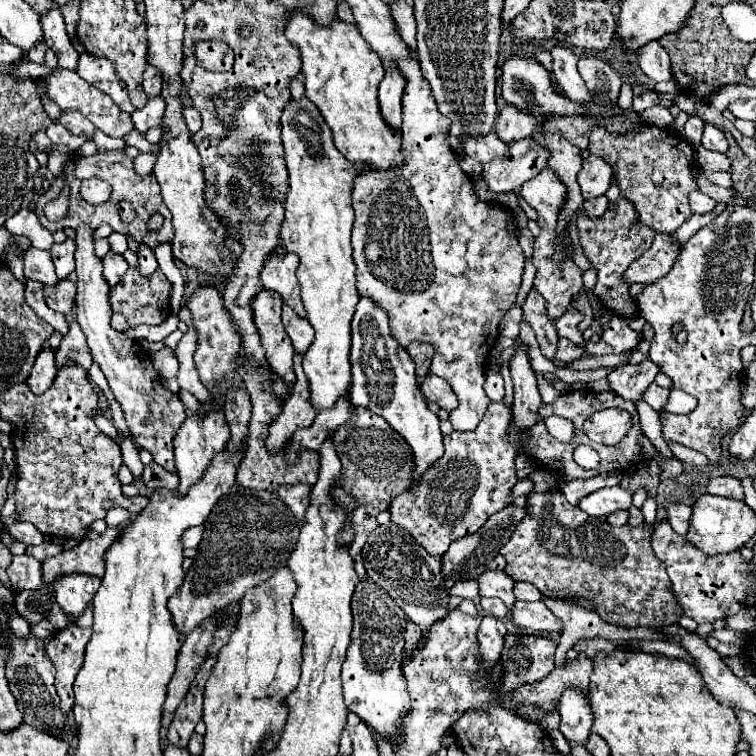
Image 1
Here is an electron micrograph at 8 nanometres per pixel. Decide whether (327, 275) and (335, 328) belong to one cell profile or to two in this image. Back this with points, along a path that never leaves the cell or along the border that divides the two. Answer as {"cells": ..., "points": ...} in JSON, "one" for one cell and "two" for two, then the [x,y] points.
{"cells":"one","points":[[327,302]]}

